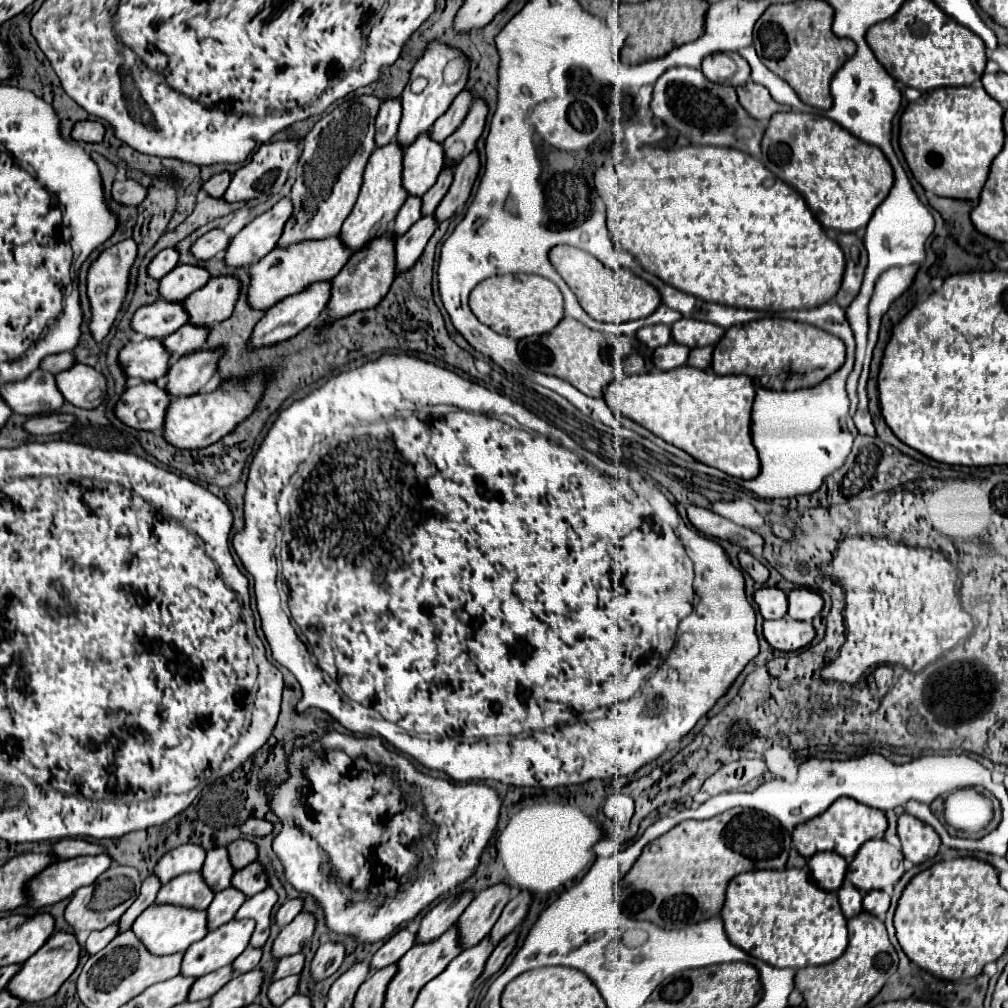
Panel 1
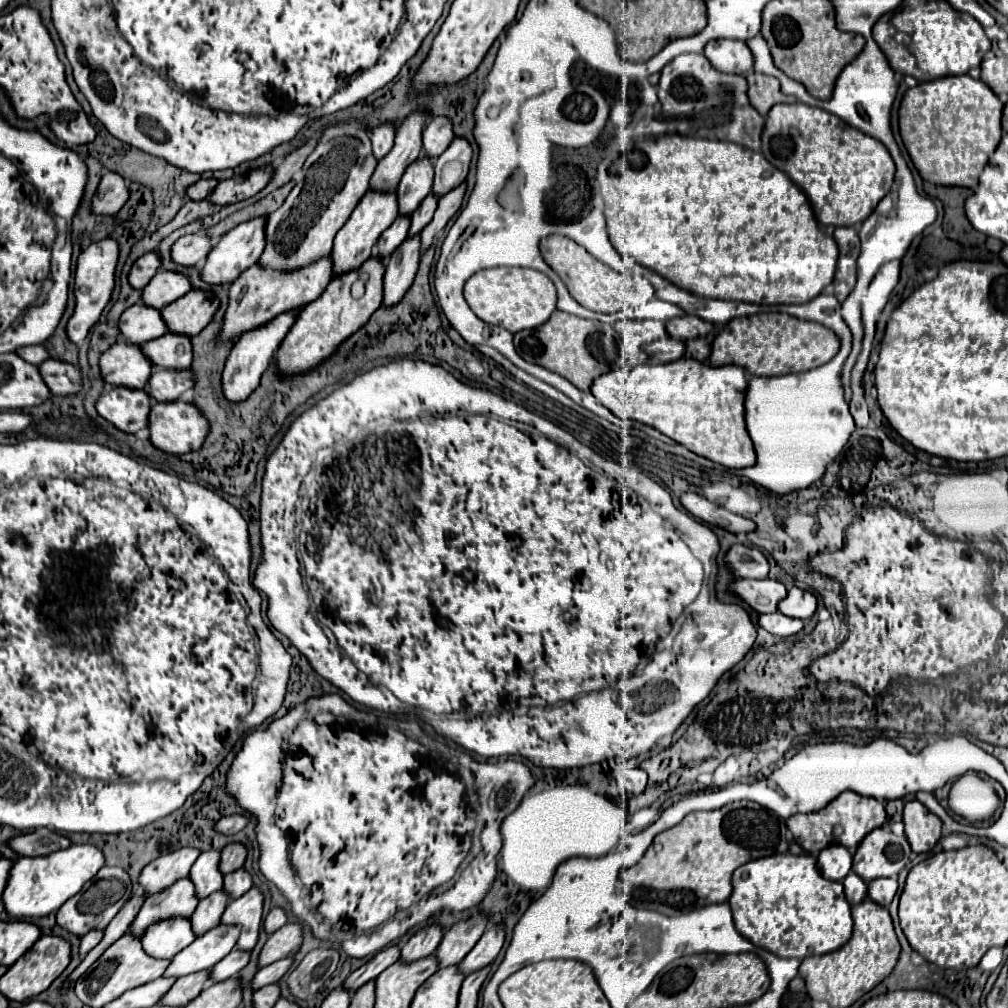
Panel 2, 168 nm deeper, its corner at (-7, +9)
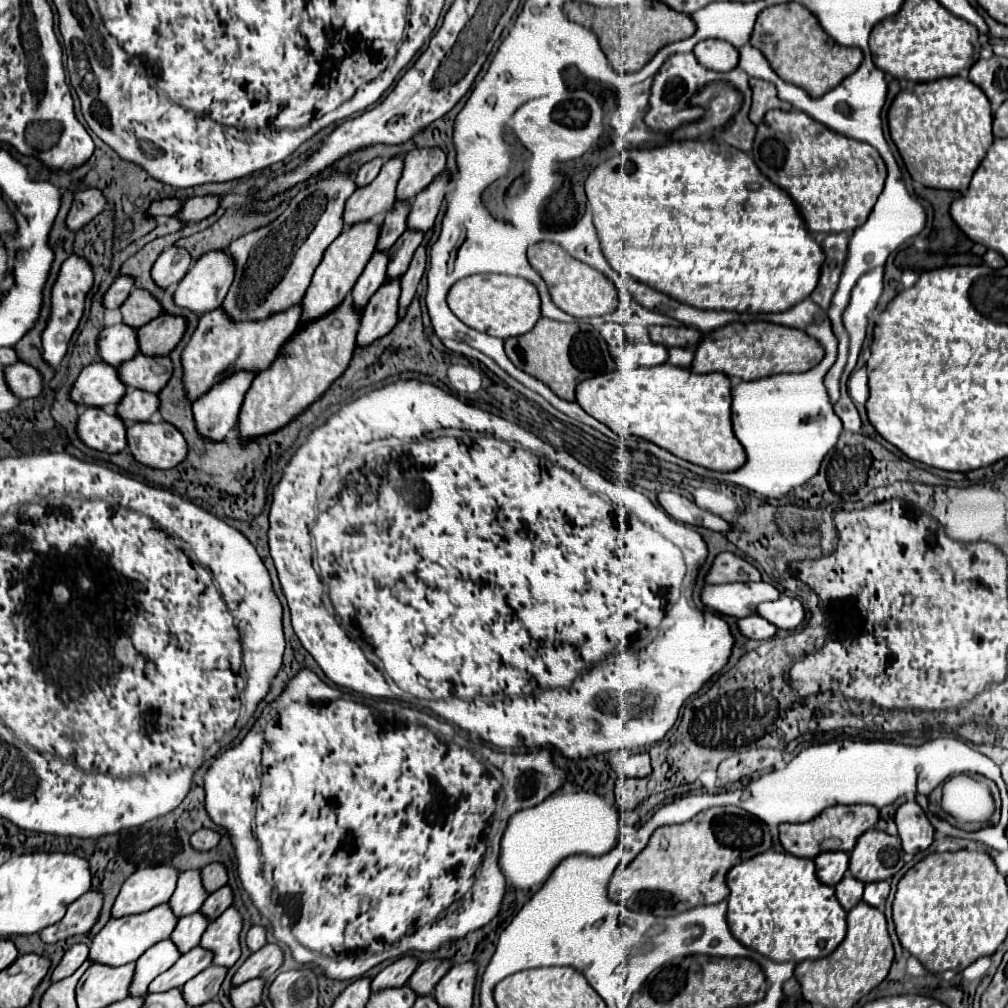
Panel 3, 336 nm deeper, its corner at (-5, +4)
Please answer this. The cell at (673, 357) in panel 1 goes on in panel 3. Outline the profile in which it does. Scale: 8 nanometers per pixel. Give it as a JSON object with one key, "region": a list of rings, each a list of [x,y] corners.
{"region":[[[648,342],[644,346],[644,354],[636,356],[636,360],[638,360],[636,364],[638,366],[658,366],[658,364],[664,364],[666,358],[668,358],[668,350],[666,348],[662,348],[660,344]]]}

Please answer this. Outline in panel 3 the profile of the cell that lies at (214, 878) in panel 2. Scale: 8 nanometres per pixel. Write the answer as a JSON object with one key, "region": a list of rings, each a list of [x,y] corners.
{"region":[[[186,870],[178,876],[178,884],[176,884],[176,890],[174,890],[168,906],[174,912],[174,916],[184,918],[188,914],[198,912],[198,908],[204,904],[206,896],[208,896],[208,892],[202,888],[198,870]]]}

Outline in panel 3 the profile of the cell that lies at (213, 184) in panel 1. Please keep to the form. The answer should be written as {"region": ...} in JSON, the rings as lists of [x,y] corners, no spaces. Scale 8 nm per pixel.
{"region":[[[176,198],[158,200],[158,202],[152,202],[152,204],[150,204],[148,216],[150,216],[150,218],[158,218],[158,216],[174,216],[174,212],[178,212],[180,206],[182,206],[182,202],[176,200]]]}

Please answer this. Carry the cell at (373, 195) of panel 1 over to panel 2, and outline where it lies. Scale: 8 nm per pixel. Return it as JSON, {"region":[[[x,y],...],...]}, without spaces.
{"region":[[[368,191],[364,199],[356,205],[356,211],[350,215],[348,223],[338,231],[332,247],[332,261],[334,261],[334,273],[340,275],[344,271],[352,271],[352,267],[360,267],[374,249],[374,243],[378,237],[394,223],[398,217],[398,207],[396,207],[396,191],[392,195],[376,195],[376,191]]]}

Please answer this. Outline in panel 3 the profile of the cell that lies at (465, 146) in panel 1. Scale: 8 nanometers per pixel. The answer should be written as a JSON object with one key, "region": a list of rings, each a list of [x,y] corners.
{"region":[[[442,172],[442,176],[438,180],[434,180],[434,184],[430,184],[430,188],[420,192],[412,200],[412,210],[406,220],[408,230],[418,230],[418,232],[426,234],[434,226],[436,214],[440,210],[440,204],[442,204],[442,198],[444,198],[444,192],[448,186],[450,186],[448,174]]]}

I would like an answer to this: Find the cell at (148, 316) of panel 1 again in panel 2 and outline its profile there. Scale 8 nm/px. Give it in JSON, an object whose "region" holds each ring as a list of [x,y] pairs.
{"region":[[[136,303],[122,313],[120,331],[124,337],[128,337],[128,341],[140,345],[168,333],[168,325],[164,319],[160,319],[160,311],[156,311],[156,307]]]}

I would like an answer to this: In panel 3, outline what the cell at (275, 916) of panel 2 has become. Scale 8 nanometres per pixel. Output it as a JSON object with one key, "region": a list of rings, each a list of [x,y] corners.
{"region":[[[252,926],[246,934],[246,944],[248,944],[250,952],[260,950],[266,944],[266,930],[262,926]]]}

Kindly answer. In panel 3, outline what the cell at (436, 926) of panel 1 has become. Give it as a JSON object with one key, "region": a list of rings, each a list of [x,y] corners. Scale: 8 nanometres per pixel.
{"region":[[[400,958],[394,964],[386,966],[370,984],[372,992],[380,992],[380,990],[388,990],[388,988],[402,988],[408,978],[412,976],[414,968],[416,968],[416,958]]]}

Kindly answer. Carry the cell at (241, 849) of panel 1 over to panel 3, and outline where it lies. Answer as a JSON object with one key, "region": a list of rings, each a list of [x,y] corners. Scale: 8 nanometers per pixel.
{"region":[[[210,864],[210,866],[202,868],[200,870],[200,876],[202,876],[202,886],[206,888],[208,894],[216,892],[218,888],[222,888],[228,882],[226,868],[222,864]]]}

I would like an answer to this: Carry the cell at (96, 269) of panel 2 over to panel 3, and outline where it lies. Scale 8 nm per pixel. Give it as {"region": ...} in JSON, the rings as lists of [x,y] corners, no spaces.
{"region":[[[72,254],[68,260],[62,262],[58,278],[56,278],[56,282],[52,286],[52,294],[50,294],[50,318],[42,332],[42,358],[50,368],[58,368],[58,364],[62,362],[62,358],[68,350],[68,342],[82,318],[84,298],[86,298],[88,290],[92,288],[92,282],[94,282],[92,268],[84,258]]]}

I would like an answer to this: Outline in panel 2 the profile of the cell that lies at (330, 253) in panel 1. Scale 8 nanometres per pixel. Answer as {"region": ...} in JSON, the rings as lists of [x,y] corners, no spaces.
{"region":[[[326,255],[324,259],[318,259],[316,263],[310,263],[308,267],[300,267],[300,271],[268,271],[268,267],[260,267],[258,263],[248,267],[248,271],[244,271],[240,279],[236,279],[230,287],[230,305],[224,315],[220,339],[222,341],[230,337],[238,339],[244,331],[264,325],[278,313],[312,303],[322,295],[324,287],[332,281],[334,277],[332,267],[334,263],[330,255]]]}

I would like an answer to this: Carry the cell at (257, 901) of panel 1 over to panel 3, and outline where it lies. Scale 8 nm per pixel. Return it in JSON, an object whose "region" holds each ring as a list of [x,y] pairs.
{"region":[[[230,906],[222,916],[208,924],[200,946],[214,954],[214,966],[230,968],[240,958],[240,930],[242,916],[234,906]]]}

